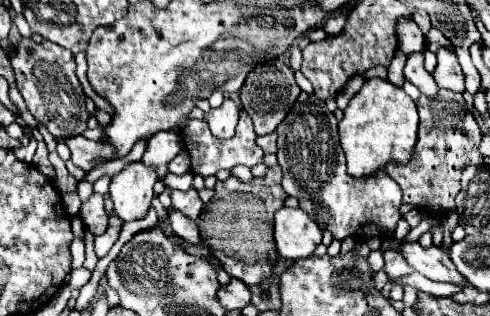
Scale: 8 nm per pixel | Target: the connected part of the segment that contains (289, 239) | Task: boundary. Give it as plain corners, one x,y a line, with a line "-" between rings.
282,208
274,216
274,240
280,258
306,258
322,242
322,230
302,208

